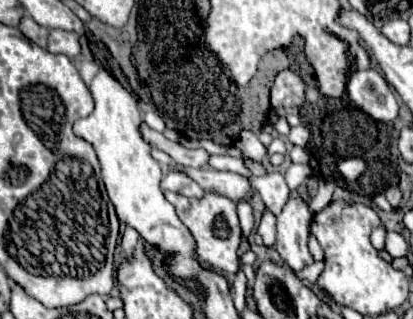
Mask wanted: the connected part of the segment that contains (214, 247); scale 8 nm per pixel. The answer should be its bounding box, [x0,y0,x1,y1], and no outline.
[165,191,241,275]

